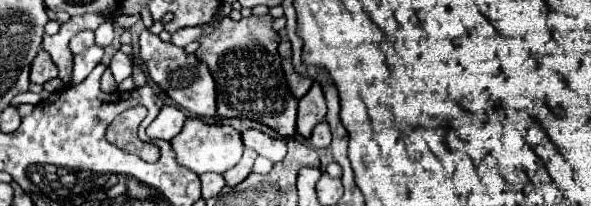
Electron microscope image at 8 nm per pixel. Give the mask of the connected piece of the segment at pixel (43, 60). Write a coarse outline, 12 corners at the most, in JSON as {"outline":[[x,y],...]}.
{"outline":[[41,50],[31,66],[31,82],[57,78],[57,66]]}

